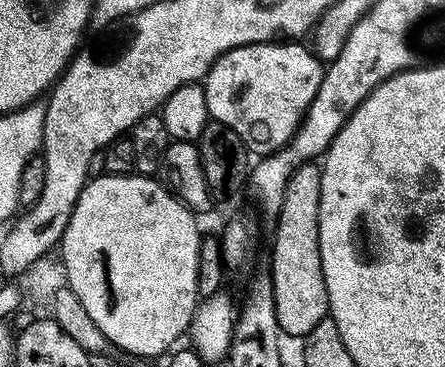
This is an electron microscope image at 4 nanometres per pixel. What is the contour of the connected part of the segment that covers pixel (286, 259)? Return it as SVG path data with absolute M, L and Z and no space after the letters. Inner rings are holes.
M313 161L304 163L290 177L286 185L286 197L282 197L282 209L274 220L276 236L272 239L272 268L274 281L274 309L278 313L278 325L285 336L303 337L318 325L318 321L329 318L326 277L322 277L322 257L320 256L320 202L322 201L321 164Z

